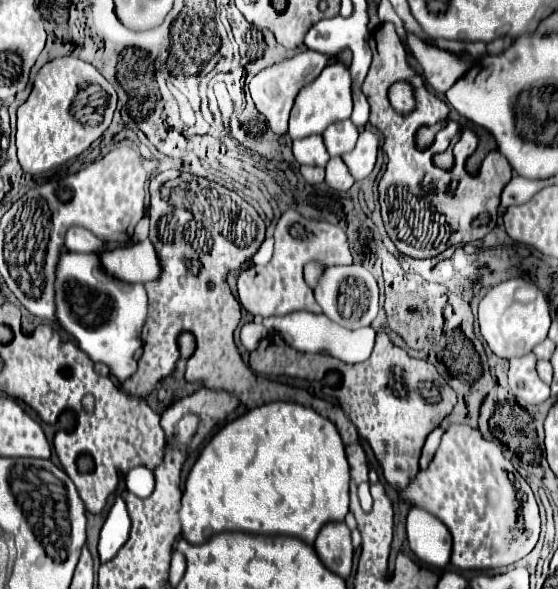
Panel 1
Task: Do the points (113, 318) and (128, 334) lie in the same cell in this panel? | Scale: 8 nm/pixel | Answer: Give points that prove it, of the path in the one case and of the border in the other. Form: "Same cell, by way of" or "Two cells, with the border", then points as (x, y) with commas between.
Same cell, by way of (120, 326)

